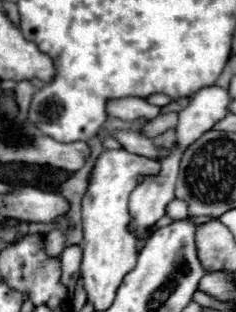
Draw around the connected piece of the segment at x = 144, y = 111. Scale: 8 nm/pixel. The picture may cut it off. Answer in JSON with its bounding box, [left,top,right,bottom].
[107,97,163,121]

